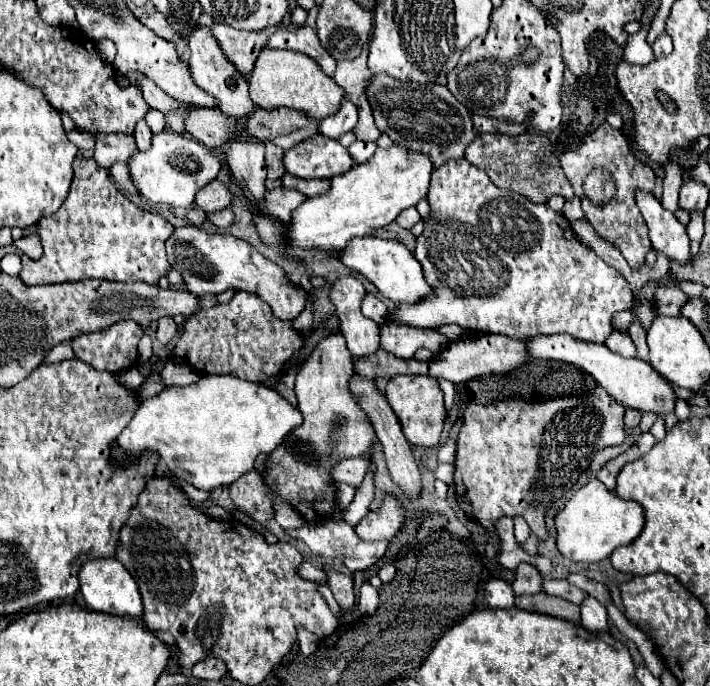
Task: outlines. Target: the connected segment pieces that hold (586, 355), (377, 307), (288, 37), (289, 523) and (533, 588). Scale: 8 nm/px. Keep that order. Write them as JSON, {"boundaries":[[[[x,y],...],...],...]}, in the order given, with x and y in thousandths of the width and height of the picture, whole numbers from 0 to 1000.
{"boundaries":[[[[799,487],[756,490],[756,493],[748,493],[745,504],[748,504],[745,516],[751,522],[790,525],[790,528],[810,531],[813,536],[830,542],[858,571],[858,577],[863,577],[880,595],[894,595],[900,601],[923,601],[923,603],[939,603],[939,601],[951,598],[954,577],[948,571],[948,563],[934,548],[928,548],[928,542],[923,542],[917,536],[917,531],[911,531],[908,525],[877,522],[877,519],[861,513],[852,501],[821,499],[821,496],[813,496]]],[[[517,429],[514,437],[511,437],[511,461],[523,464],[528,472],[539,472],[539,466],[545,464],[545,446],[531,437],[525,429]]],[[[413,38],[404,44],[390,44],[379,52],[376,70],[396,70],[396,73],[413,73],[427,76],[438,82],[461,111],[469,111],[472,105],[472,87],[455,73],[449,64],[449,55],[438,38]]],[[[387,735],[387,758],[401,773],[413,773],[413,770],[427,767],[427,755],[415,743],[410,743],[407,735]]],[[[731,822],[725,831],[725,848],[723,848],[723,860],[728,869],[734,866],[756,866],[762,863],[765,854],[765,840],[762,834],[751,825],[751,822]]]]}

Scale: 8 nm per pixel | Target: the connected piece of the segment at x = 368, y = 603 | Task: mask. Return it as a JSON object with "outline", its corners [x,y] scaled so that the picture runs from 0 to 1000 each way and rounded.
{"outline":[[[514,848],[506,860],[506,892],[511,898],[523,898],[523,895],[528,895],[531,883],[534,883],[534,866],[520,848]]]}

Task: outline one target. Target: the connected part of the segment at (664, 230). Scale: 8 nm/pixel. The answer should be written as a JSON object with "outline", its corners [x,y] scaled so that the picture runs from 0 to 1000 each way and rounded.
{"outline":[[[900,277],[894,280],[894,292],[914,329],[914,347],[920,364],[937,367],[945,379],[954,379],[959,385],[973,382],[970,344],[965,329],[951,318],[951,312],[937,306],[917,280]]]}

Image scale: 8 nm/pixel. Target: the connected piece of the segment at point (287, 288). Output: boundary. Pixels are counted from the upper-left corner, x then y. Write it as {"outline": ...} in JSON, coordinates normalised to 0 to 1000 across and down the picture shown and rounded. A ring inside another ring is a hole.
{"outline":[[[263,327],[246,332],[232,359],[241,391],[255,397],[261,420],[280,431],[311,429],[323,420],[362,426],[382,446],[385,458],[396,466],[413,466],[430,449],[432,426],[424,417],[413,417],[413,411],[390,385],[368,373],[359,359],[339,347],[320,341],[294,341],[272,327]]]}

